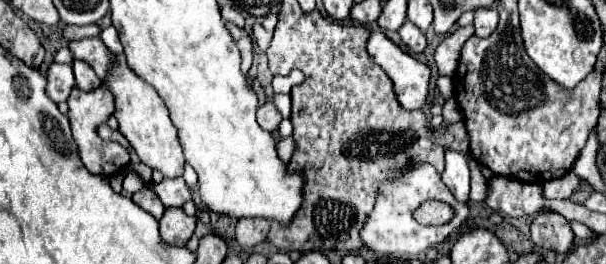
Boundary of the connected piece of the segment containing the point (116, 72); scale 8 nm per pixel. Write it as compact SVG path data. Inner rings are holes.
M117 60L113 64L111 76L107 76L107 80L103 84L107 84L111 88L115 100L117 100L115 118L119 120L119 130L129 140L129 144L133 146L133 150L137 152L141 162L153 170L159 170L165 178L183 176L183 166L185 166L183 148L179 144L177 128L173 126L173 122L169 118L169 110L167 110L165 102L161 100L161 96L149 84L143 84L143 80L139 80L139 76L135 76L135 72L131 72L131 68L127 68L125 60Z

